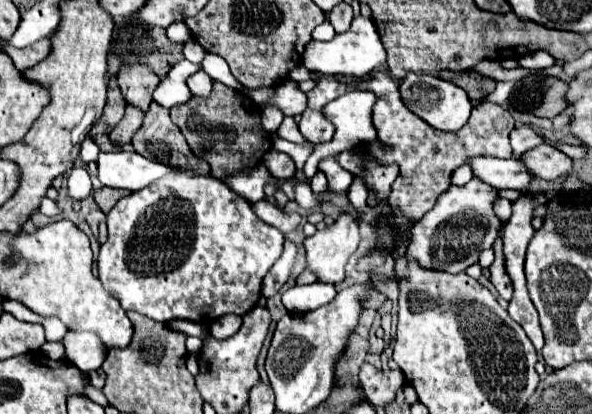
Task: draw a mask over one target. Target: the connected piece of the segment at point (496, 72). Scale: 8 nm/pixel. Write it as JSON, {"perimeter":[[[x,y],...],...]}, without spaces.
{"perimeter":[[[479,61],[473,71],[477,71],[479,75],[485,75],[485,77],[491,77],[495,81],[521,81],[523,77],[529,75],[529,69],[523,69],[523,67],[517,67],[517,69],[505,69],[501,65],[501,61]]]}

